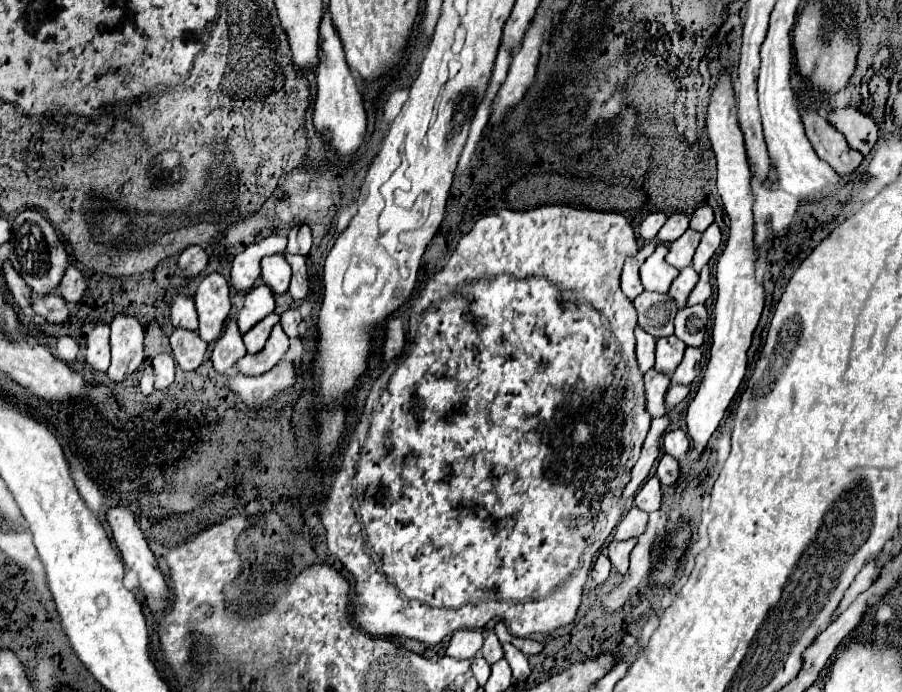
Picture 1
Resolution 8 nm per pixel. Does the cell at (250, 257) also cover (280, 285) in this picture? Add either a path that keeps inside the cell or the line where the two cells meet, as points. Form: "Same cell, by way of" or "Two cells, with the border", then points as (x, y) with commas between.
Two cells, with the border (259, 282), (259, 278), (261, 275), (261, 260), (264, 257), (275, 255), (276, 253), (283, 253)

